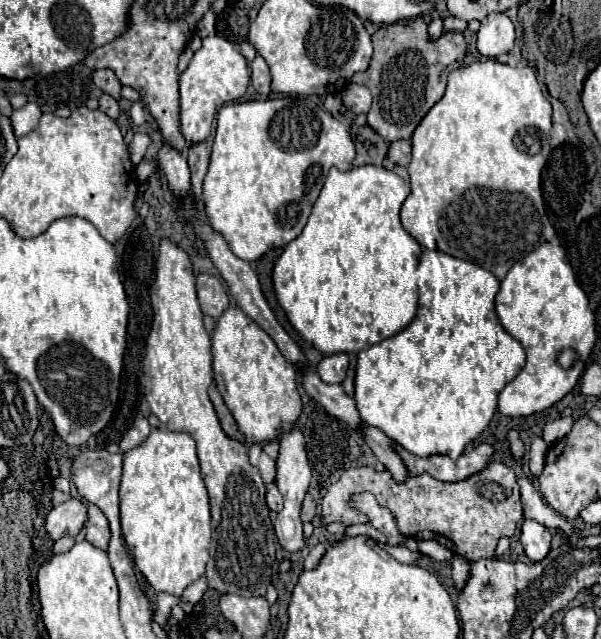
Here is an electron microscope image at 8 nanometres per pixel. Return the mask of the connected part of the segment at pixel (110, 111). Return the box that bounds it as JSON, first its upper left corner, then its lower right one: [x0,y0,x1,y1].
[100,94,120,120]

